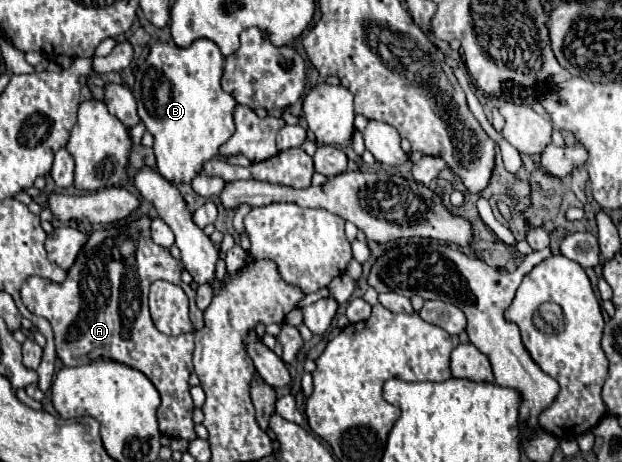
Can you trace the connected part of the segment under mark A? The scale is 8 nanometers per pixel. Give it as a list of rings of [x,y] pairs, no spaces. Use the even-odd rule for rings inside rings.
[[[138,219],[120,227],[94,231],[78,253],[64,283],[30,277],[24,281],[20,293],[28,311],[50,321],[56,337],[56,353],[66,367],[110,359],[142,371],[162,397],[162,405],[158,407],[160,433],[172,439],[180,437],[192,441],[196,433],[188,377],[194,369],[194,333],[204,327],[204,323],[202,311],[194,303],[196,291],[180,279],[182,271],[182,261],[174,259],[166,247],[152,241],[150,219]],[[158,279],[182,287],[190,299],[190,321],[194,329],[184,333],[184,343],[172,335],[160,333],[150,319],[148,289]]]

